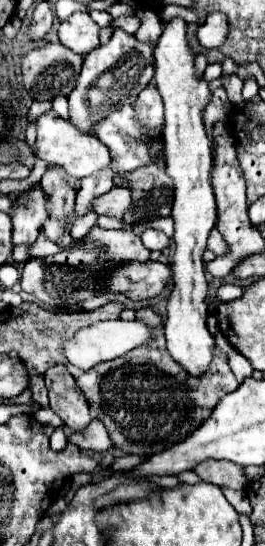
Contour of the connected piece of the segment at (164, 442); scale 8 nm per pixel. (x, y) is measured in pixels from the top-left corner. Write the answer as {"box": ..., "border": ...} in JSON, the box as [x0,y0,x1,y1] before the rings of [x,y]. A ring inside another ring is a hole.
{"box":[67,348,239,456],"border":[[[213,348],[213,360],[209,364],[209,370],[203,376],[189,376],[171,356],[149,356],[149,350],[135,350],[131,356],[121,356],[115,358],[111,364],[99,364],[87,372],[75,368],[73,364],[67,364],[69,372],[77,380],[79,388],[83,390],[85,398],[89,400],[91,406],[91,416],[101,420],[111,436],[111,442],[115,448],[123,450],[125,454],[141,454],[141,456],[151,456],[157,452],[163,452],[187,436],[195,432],[213,412],[215,404],[229,392],[233,392],[239,382],[235,380],[227,356]]]}

